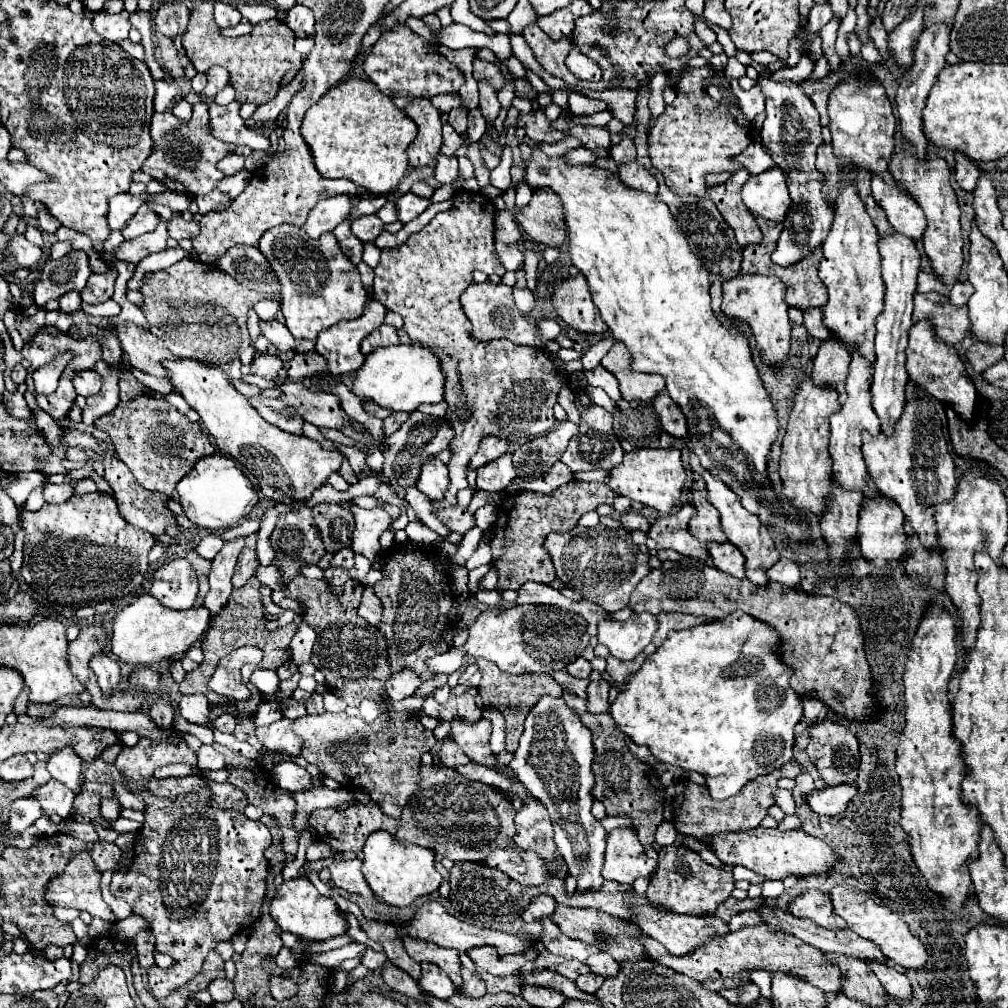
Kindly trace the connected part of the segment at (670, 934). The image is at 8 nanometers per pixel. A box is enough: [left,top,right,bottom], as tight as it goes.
[625,893,729,955]

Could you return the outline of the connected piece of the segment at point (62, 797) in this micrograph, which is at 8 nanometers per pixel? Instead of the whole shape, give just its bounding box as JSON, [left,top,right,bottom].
[27,779,75,819]

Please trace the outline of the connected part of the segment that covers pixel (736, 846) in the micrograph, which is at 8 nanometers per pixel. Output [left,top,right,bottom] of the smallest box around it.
[699,827,841,879]

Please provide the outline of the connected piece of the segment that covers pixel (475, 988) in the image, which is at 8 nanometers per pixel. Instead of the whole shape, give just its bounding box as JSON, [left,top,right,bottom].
[459,969,485,997]

